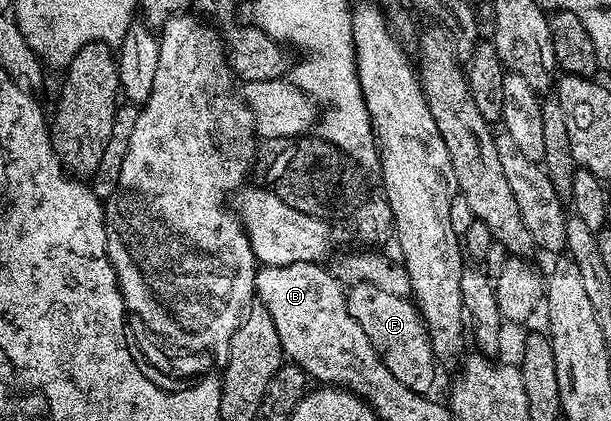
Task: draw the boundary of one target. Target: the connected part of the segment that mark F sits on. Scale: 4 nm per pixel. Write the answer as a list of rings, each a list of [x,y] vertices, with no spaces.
[[[371,283],[354,285],[348,291],[347,301],[349,311],[355,320],[359,320],[359,328],[367,332],[367,340],[379,352],[383,364],[407,388],[411,388],[417,394],[428,395],[429,390],[437,382],[437,370],[433,357],[433,345],[429,339],[429,329],[425,327],[425,321],[421,319],[421,311],[408,297],[400,298],[383,292]]]

